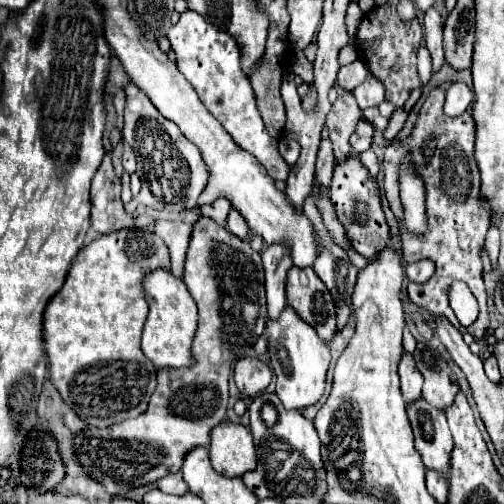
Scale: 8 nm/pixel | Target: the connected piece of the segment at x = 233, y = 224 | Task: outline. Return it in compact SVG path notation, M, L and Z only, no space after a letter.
M232 208L227 219L227 230L244 240L244 238L247 237L250 228L240 213Z

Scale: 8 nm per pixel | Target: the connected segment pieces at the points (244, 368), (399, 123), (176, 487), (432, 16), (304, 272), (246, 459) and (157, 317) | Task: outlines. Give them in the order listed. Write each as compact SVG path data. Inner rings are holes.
M243 357L235 363L233 379L241 395L255 397L263 393L271 383L271 369L257 357Z
M413 93L413 95L409 97L409 101L405 103L405 107L399 107L399 109L391 115L389 125L387 125L387 129L385 129L385 139L387 139L387 141L393 141L393 139L397 137L397 133L403 129L403 125L405 125L405 121L407 121L407 115L409 115L409 111L413 109L413 105L417 103L417 99L419 99L419 93Z
M171 473L171 475L165 475L163 479L157 481L159 489L163 493L171 493L171 495L185 495L189 491L187 483L183 481L183 475L181 473Z
M429 9L425 13L425 41L427 41L427 49L433 57L433 73L437 73L445 59L443 59L443 47L441 47L441 31L443 31L443 25L441 25L441 15L437 13L437 9Z
M291 267L287 273L287 305L329 341L335 333L335 303L311 267Z
M221 423L211 431L209 455L215 471L225 477L241 477L257 467L257 451L251 431L243 425Z
M165 269L153 271L145 279L143 285L145 285L147 303L149 303L149 317L145 323L143 343L141 343L143 353L153 361L157 369L191 367L193 363L191 345L193 345L193 337L197 331L197 305L191 293L187 291L181 279L173 277L173 273Z

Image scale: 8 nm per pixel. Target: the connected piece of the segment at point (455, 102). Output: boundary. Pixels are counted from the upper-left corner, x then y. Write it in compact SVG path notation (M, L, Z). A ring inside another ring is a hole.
M453 83L447 89L447 99L445 99L445 113L449 117L457 117L463 111L469 109L473 103L473 91L465 83Z

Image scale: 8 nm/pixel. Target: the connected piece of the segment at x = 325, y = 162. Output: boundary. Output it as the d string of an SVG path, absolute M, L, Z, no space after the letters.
M323 139L321 145L319 145L319 153L317 153L317 171L315 171L315 179L321 183L323 189L327 189L327 187L331 185L333 167L335 167L335 157L333 157L331 139Z

